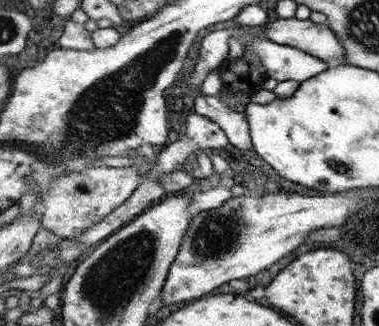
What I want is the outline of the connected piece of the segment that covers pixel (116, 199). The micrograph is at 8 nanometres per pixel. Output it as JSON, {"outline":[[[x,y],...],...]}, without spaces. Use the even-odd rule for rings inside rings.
{"outline":[[[93,167],[59,176],[42,196],[43,205],[47,209],[43,215],[42,226],[63,239],[75,239],[113,215],[140,183],[141,175],[132,167]]]}

